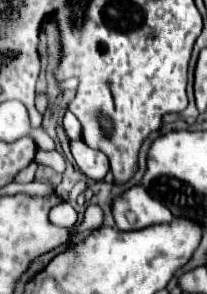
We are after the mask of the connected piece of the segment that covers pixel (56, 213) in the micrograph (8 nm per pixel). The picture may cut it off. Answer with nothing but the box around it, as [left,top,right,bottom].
[49,202,78,227]

